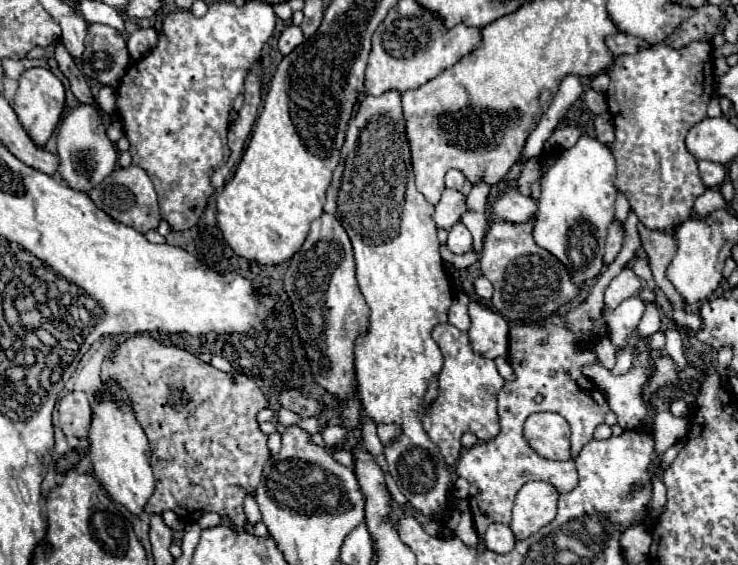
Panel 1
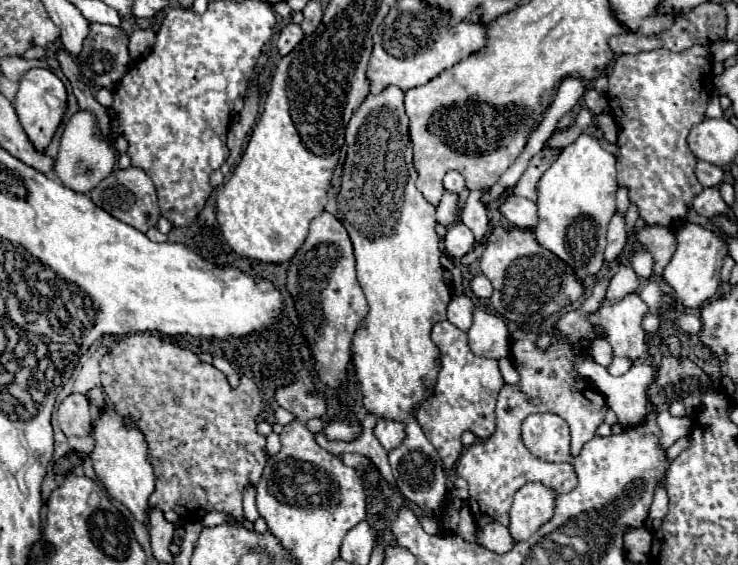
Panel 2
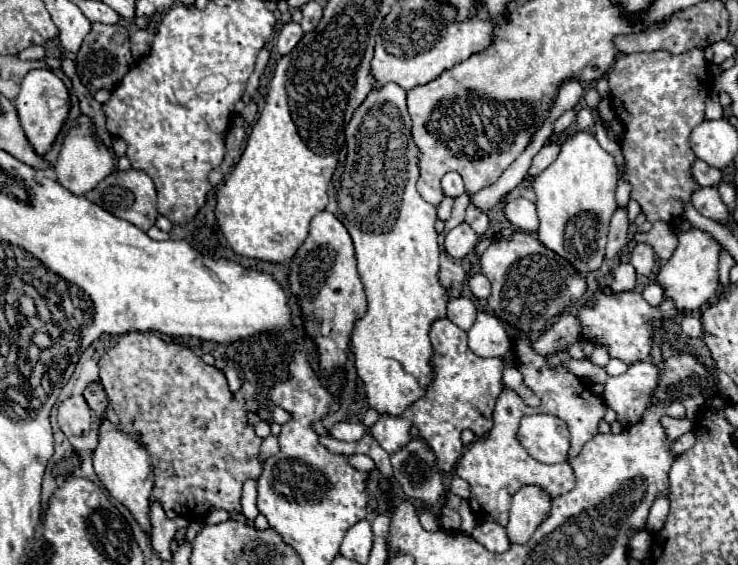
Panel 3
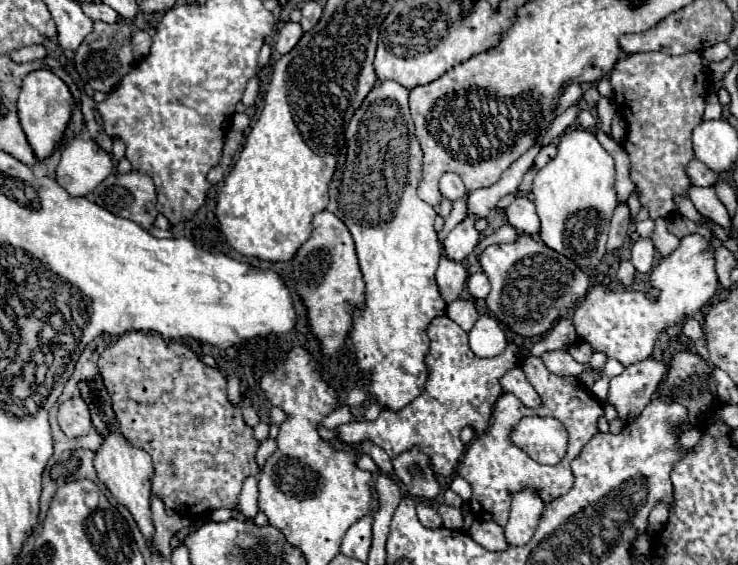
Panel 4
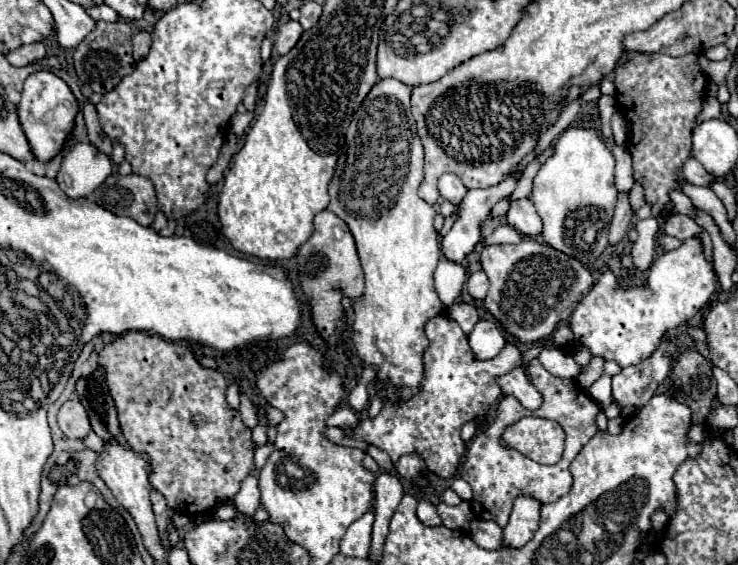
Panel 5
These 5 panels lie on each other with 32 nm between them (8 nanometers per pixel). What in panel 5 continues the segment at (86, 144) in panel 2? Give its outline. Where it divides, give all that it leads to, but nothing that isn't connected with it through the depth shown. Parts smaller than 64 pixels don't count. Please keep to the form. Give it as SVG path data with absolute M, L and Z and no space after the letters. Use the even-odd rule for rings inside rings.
M76 142L62 154L62 166L56 176L60 188L70 196L70 198L80 198L92 194L112 172L112 160L104 152L100 152L94 144L90 142Z

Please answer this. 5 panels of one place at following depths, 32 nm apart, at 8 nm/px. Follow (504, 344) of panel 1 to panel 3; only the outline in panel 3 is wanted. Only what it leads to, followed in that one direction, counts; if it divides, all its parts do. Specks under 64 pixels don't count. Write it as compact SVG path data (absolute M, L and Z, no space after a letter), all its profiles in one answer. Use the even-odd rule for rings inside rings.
M476 312L476 322L468 330L468 346L482 358L506 356L510 350L510 338L504 322L494 314Z

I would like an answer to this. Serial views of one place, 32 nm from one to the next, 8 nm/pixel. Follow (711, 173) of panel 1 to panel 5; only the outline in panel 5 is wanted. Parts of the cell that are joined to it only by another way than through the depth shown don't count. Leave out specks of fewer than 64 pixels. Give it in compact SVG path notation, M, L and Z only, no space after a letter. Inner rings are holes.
M690 158L684 164L684 178L686 178L686 182L696 184L696 186L708 186L716 180L710 172L706 172L706 168L696 158Z

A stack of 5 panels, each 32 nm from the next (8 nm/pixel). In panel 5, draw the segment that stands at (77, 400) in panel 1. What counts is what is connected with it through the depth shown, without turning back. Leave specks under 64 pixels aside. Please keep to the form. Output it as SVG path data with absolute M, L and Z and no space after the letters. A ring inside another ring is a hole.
M68 400L58 412L58 426L68 438L84 438L90 432L88 412L80 400Z

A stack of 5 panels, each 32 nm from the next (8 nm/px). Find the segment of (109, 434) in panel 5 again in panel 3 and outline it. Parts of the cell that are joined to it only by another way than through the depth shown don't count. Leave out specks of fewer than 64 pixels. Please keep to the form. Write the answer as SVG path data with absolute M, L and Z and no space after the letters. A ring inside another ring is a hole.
M92 384L86 388L84 392L84 398L88 402L88 406L94 410L94 416L96 416L96 422L100 422L106 412L108 412L108 396L102 388L102 384Z

